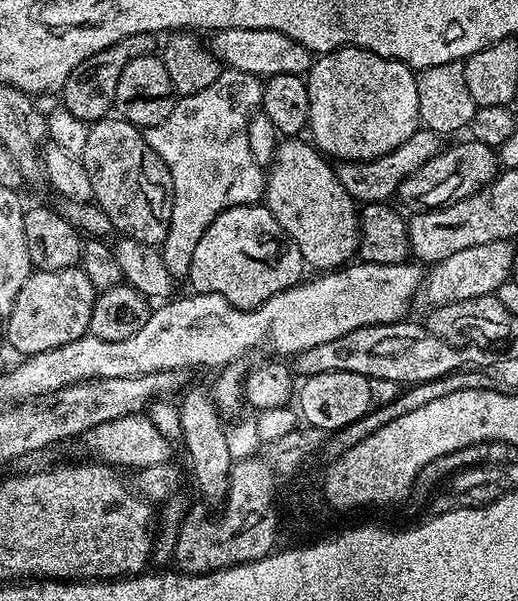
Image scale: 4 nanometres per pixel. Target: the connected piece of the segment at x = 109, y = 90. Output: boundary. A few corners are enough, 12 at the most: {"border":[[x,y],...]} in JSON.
{"border":[[155,33],[132,34],[79,63],[63,109],[85,122],[113,107],[123,66],[153,55]]}

